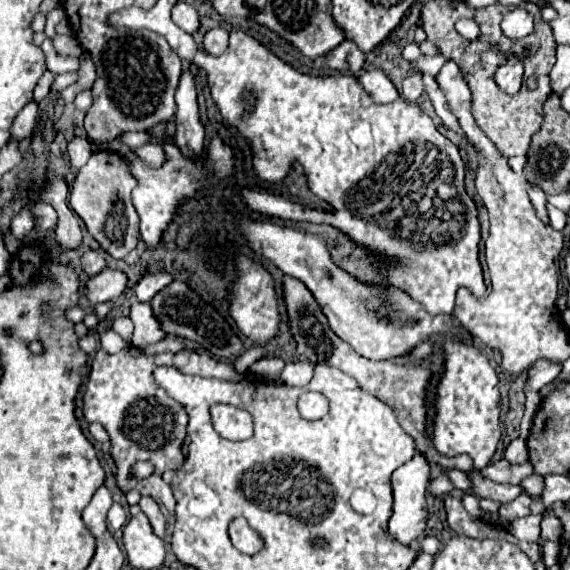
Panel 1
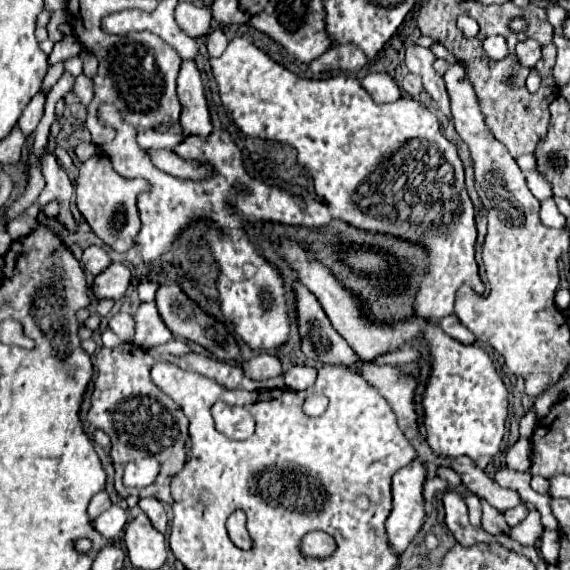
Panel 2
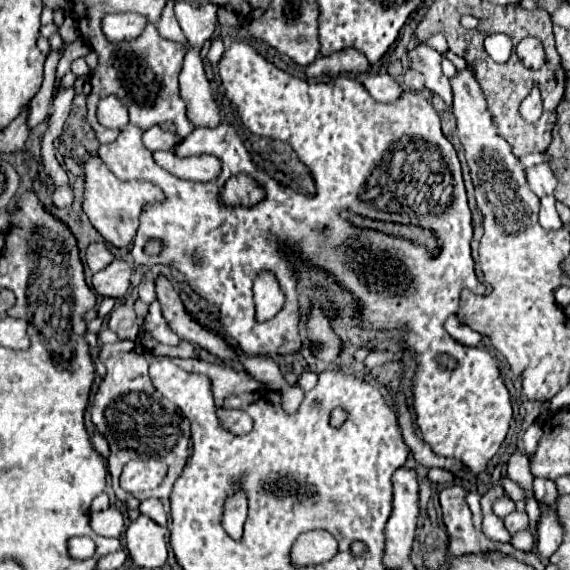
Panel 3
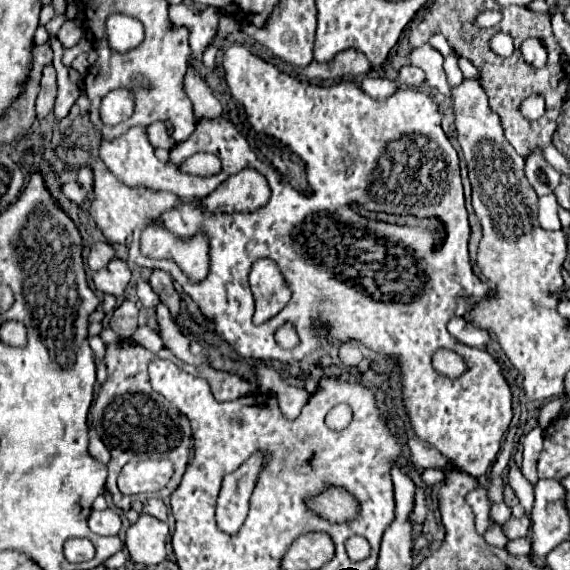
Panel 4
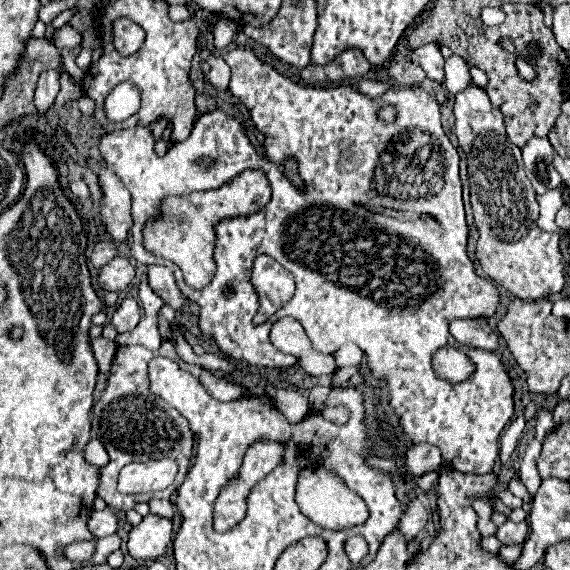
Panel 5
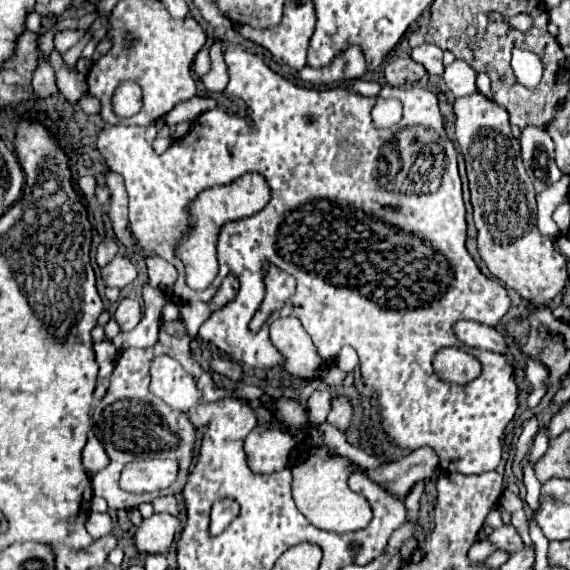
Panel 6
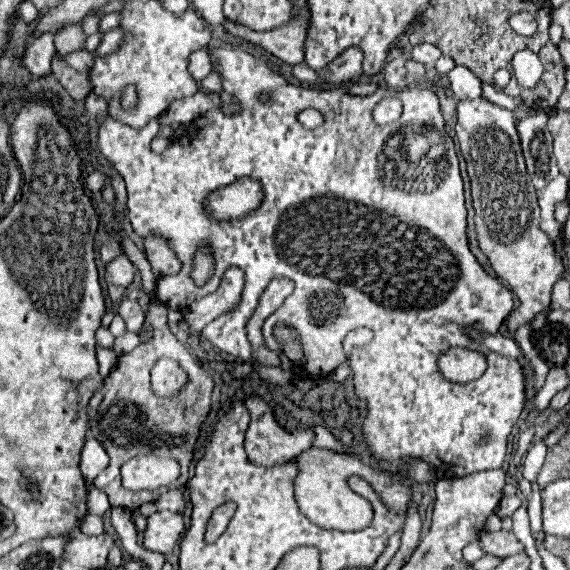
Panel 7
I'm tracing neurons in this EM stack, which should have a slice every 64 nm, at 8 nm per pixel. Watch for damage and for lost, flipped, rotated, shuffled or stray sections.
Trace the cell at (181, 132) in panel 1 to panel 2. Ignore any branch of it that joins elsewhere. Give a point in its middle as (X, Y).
(196, 116)

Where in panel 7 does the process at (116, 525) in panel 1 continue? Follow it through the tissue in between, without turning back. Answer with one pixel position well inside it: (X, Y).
(93, 525)

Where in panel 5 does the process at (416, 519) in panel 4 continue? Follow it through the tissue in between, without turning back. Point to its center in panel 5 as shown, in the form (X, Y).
(416, 517)

